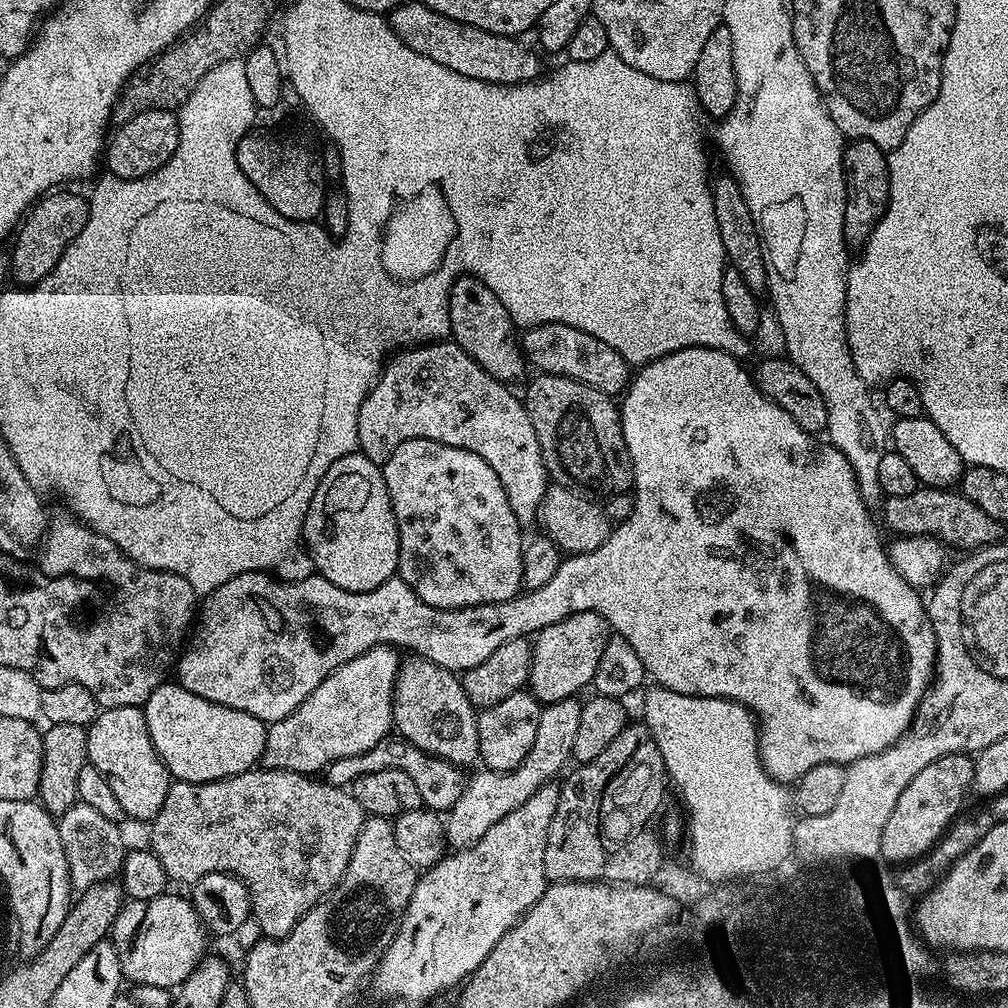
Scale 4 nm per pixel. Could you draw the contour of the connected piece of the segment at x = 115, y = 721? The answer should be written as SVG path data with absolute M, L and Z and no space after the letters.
M122 706L106 708L97 715L88 729L88 762L93 764L110 782L125 817L144 822L152 821L162 810L170 787L168 767L162 763L150 742L150 730L140 708Z

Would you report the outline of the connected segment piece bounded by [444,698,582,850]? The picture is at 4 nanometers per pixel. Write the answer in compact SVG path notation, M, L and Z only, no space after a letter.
M579 699L559 700L543 705L538 731L534 734L534 746L530 754L522 758L520 765L509 772L480 770L473 780L471 777L465 783L462 798L458 798L458 802L454 802L454 806L446 813L444 834L449 845L456 850L469 848L482 834L486 834L486 830L490 830L490 826L494 826L494 822L506 818L510 810L522 806L522 802L526 802L526 798L530 798L530 794L534 794L542 785L555 781L565 771L564 763L572 760L574 737L578 734L580 719L582 704Z

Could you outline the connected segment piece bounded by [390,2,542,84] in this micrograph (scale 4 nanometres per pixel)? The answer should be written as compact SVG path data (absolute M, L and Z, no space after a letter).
M401 2L398 7L392 9L390 23L396 32L396 40L406 42L406 46L418 50L420 54L426 54L426 58L434 58L434 62L446 66L448 70L454 70L454 74L466 74L466 78L478 78L491 84L526 84L535 81L541 75L539 58L530 49L523 48L519 39L463 24L454 18L446 18L446 14L438 14L426 2Z

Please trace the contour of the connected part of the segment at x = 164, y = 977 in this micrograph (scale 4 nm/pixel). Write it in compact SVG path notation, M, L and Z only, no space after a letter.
M172 895L128 900L112 923L110 942L116 947L120 974L125 981L176 990L204 959L204 923L187 895Z

